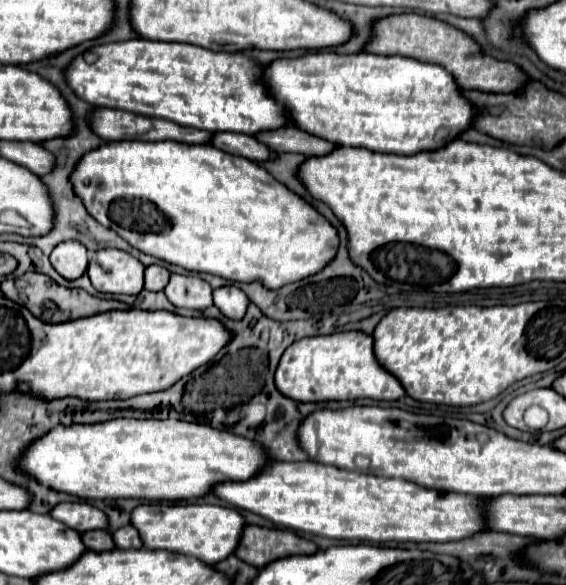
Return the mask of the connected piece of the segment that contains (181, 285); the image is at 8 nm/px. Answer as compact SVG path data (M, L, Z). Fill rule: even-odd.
M171 275L171 281L165 287L167 299L177 309L191 309L191 311L203 311L211 307L213 305L211 293L213 293L211 285L193 275Z

